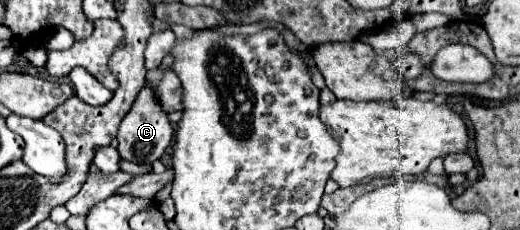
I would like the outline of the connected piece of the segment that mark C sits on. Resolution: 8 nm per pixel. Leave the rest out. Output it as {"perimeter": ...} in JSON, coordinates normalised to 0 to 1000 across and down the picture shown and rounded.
{"perimeter":[[[273,383],[254,478],[235,513],[231,557],[227,557],[227,670],[235,696],[250,696],[262,713],[292,713],[304,696],[323,626],[331,617],[335,557],[323,522],[323,504],[312,487],[304,443],[296,435],[296,391],[292,383]]]}

